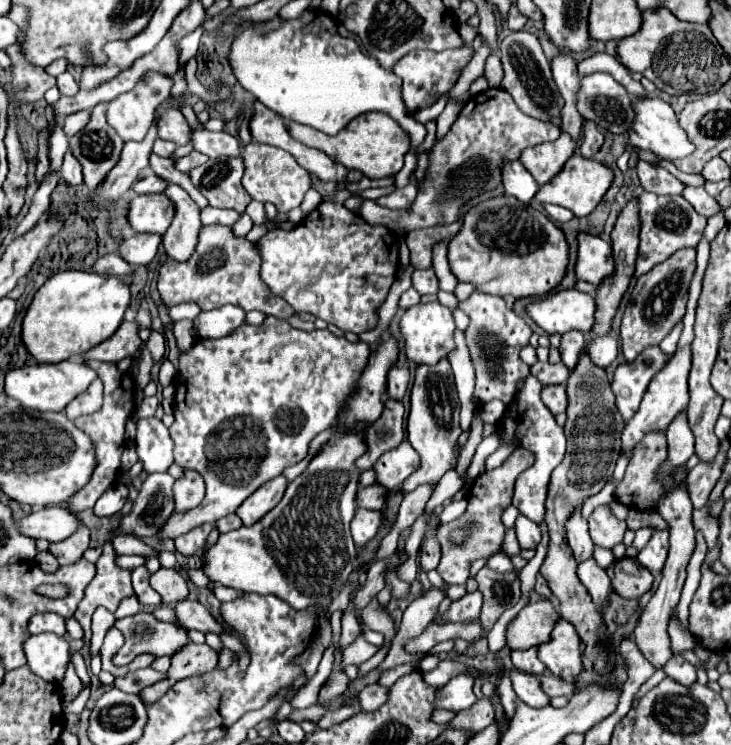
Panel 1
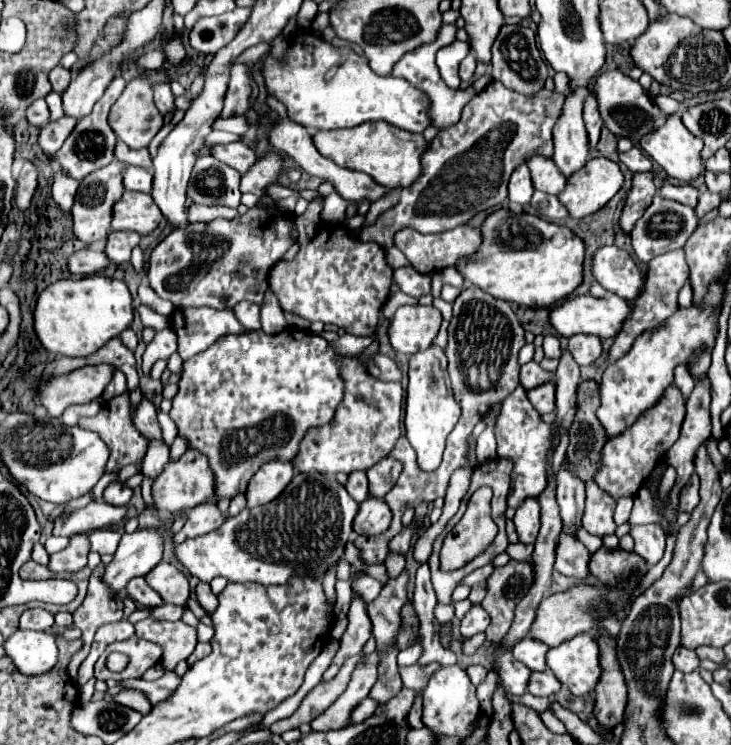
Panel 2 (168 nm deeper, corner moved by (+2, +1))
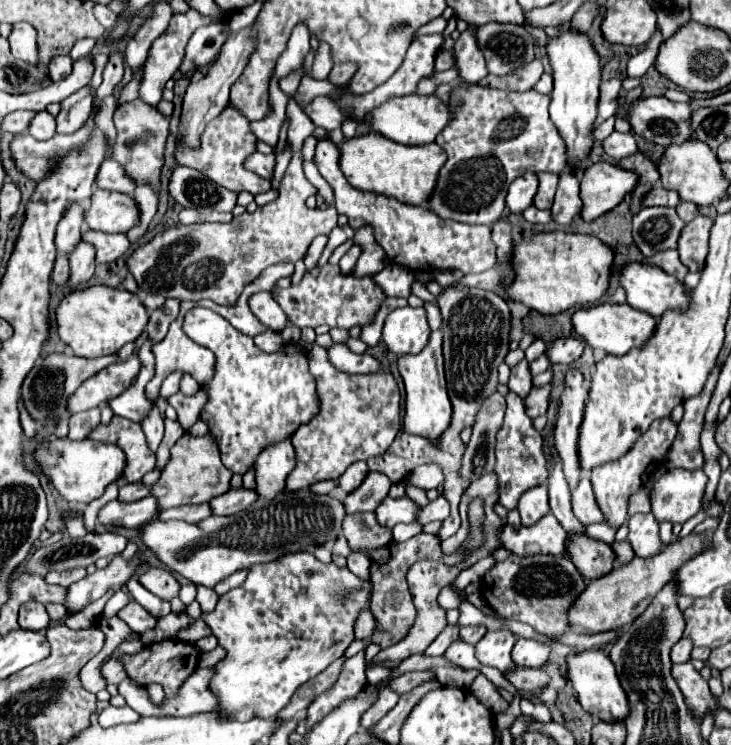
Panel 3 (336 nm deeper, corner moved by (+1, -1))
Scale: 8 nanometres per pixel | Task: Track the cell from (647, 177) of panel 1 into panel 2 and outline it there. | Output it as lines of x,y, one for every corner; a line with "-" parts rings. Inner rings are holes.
634,146
632,150
622,152
622,154
618,154
618,156
620,156
620,162
626,164
626,168
628,168
632,174
638,174
638,172
652,172
652,174
656,176
650,158
644,156
644,152
642,152
640,148

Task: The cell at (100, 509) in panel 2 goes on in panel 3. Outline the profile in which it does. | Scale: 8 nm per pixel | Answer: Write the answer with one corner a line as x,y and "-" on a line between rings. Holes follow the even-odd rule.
147,496
147,498
131,502
131,504
113,500
105,508
101,508
99,522
105,526
135,528
135,526
149,522
157,514
159,514
159,504
157,504
155,496

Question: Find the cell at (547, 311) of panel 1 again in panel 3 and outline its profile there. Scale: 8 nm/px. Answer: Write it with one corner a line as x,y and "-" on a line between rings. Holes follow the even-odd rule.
599,304
577,310
573,314
573,326
575,332
579,332
579,336
583,336
591,348
601,348
609,354
621,356
631,348
643,348
647,344
647,340
655,334
657,318
647,312
635,310
629,304

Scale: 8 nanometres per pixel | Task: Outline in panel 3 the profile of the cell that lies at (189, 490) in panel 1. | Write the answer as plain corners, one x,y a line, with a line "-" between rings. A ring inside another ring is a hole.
185,432
171,448
171,458
163,468
161,478
151,486
151,494
157,496
161,510
181,504
203,504
227,492
229,480
231,472
223,466
219,458
219,446
215,444
215,436
191,436
189,432

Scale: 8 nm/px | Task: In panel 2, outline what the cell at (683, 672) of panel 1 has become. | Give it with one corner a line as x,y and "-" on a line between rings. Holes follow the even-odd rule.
680,646
680,648
674,652
672,662
674,662
674,668
680,670
680,672
684,672
684,674
694,672
694,670
698,670
698,666
700,666
700,660
698,660
696,652
694,652
694,650
688,650
688,648
684,648
684,646

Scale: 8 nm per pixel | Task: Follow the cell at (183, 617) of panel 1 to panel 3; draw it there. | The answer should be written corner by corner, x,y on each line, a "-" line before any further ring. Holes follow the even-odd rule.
131,600
127,606
123,606
119,612
117,612
117,618
121,618
123,622
127,622
137,634
143,634
145,630
151,630
155,628
155,618
141,608
141,604
137,604
135,600

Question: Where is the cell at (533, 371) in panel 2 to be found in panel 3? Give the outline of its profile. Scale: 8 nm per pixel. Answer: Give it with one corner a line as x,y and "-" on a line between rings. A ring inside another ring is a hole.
525,360
517,362
511,368
511,376
509,376
507,386
509,386
509,390
513,390
521,398
525,398
529,394
529,390
531,390
531,376
529,376
529,368
527,368

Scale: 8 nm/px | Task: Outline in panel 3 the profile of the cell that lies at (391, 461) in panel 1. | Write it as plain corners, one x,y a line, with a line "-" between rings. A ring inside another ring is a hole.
369,472
363,480
363,484
359,488
355,488
355,492
347,494
343,498
343,506
347,514
355,514
355,512
373,512
381,500
387,496
391,488
391,480
387,480
387,476
379,474
379,472

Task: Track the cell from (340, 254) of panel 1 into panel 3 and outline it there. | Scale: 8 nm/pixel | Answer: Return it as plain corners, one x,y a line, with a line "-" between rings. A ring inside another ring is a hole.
323,266
323,268
313,268
307,272
301,280
299,286
289,286
275,294
275,300
287,314
287,318
299,326
319,326
327,324
329,328
353,328
353,326
365,326
367,322
373,320
375,312
379,310
381,302
385,300
383,290
371,280
371,276
355,278
353,274
341,276
339,266

